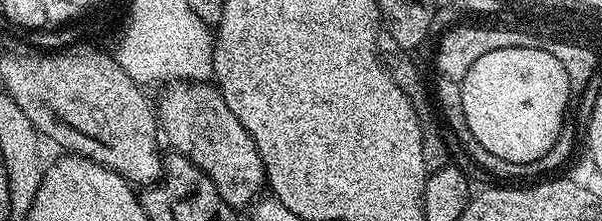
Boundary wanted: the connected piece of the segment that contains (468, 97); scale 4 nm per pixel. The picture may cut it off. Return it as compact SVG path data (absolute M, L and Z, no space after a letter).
M504 47L500 51L488 51L488 55L483 55L481 59L476 59L476 63L472 63L472 71L468 71L468 75L464 75L464 81L461 85L463 95L464 119L468 123L468 131L476 135L476 140L487 151L492 151L499 159L507 160L508 163L528 164L541 156L548 154L552 150L552 145L556 143L557 137L561 133L563 125L568 121L566 116L566 108L570 105L570 97L572 98L572 90L568 83L568 75L564 75L564 67L560 67L560 59L555 59L553 55L540 49L532 47Z

